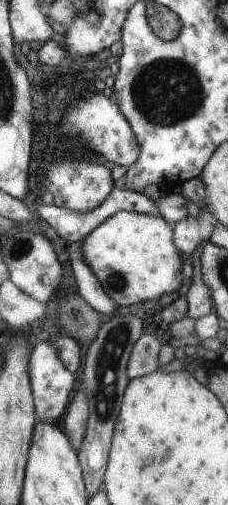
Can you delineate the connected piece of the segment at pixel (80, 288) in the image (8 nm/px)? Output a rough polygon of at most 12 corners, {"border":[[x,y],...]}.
{"border":[[84,237],[68,245],[77,292],[94,311],[117,307],[104,293],[80,253]]}

